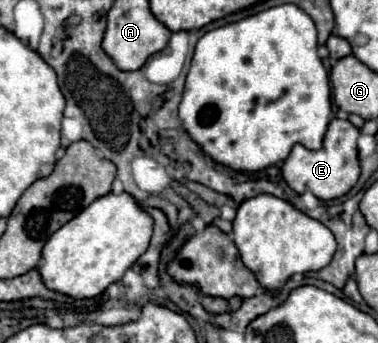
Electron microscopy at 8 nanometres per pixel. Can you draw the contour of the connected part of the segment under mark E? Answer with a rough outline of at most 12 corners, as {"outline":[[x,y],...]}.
{"outline":[[333,118],[321,150],[295,144],[281,168],[297,194],[345,196],[361,132]]}

